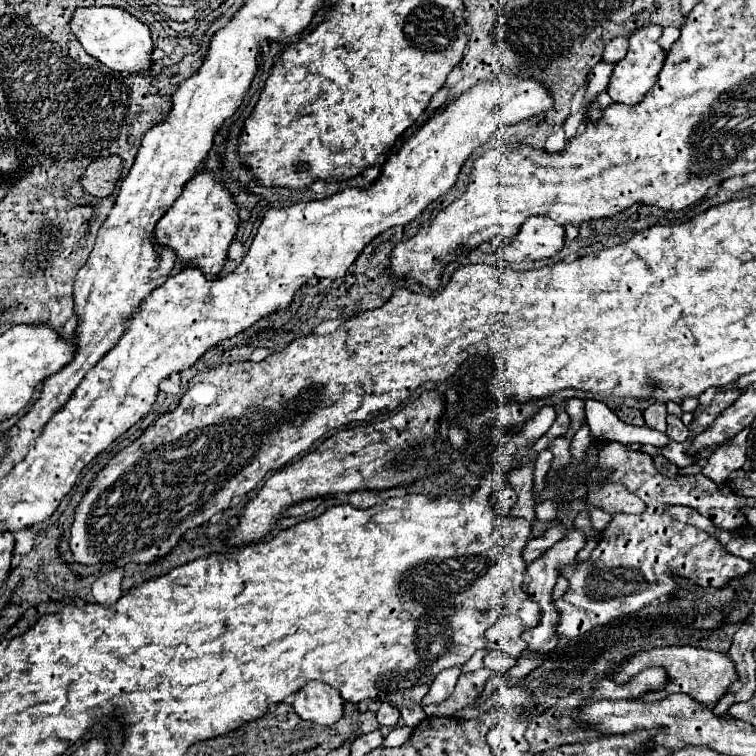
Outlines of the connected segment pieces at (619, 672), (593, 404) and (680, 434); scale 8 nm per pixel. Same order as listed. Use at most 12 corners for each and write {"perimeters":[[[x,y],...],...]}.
{"perimeters":[[[695,646],[637,652],[609,676],[627,684],[641,670],[665,668],[655,702],[683,692],[715,704],[737,680],[729,656]],[[587,400],[587,426],[595,442],[653,444],[669,438],[649,426],[621,422],[603,402]],[[667,416],[667,432],[671,440],[685,442],[689,428],[677,418]]]}

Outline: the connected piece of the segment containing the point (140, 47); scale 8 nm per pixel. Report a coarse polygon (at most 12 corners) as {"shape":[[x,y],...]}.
{"shape":[[77,8],[73,36],[109,70],[151,68],[151,32],[123,8]]}

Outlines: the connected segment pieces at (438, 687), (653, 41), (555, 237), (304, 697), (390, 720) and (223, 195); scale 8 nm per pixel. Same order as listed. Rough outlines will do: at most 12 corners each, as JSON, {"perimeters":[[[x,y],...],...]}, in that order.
{"perimeters":[[[461,666],[439,672],[421,704],[435,704],[453,692]],[[661,26],[629,38],[607,94],[633,106],[657,82],[665,52]],[[531,216],[499,248],[505,262],[555,256],[565,228],[547,216]],[[315,680],[295,694],[303,720],[331,726],[343,716],[343,698]],[[383,702],[377,710],[381,726],[393,726],[399,720],[399,710]],[[197,172],[157,222],[155,240],[217,278],[239,210]]]}

